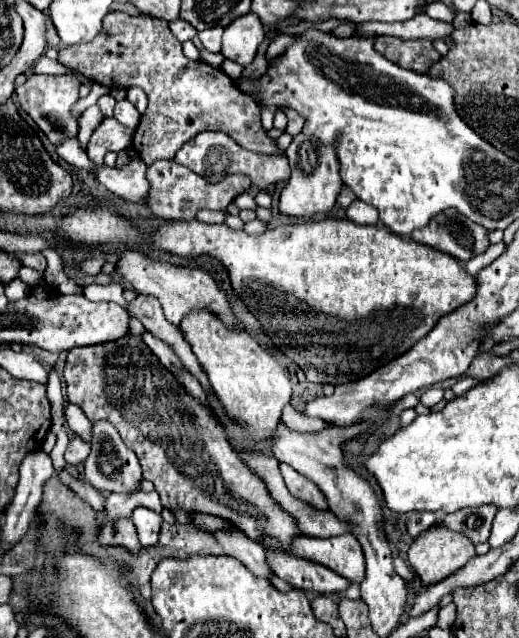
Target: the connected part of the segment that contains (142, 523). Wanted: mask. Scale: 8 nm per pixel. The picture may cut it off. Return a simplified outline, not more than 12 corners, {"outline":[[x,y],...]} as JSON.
{"outline":[[136,508],[132,522],[142,546],[156,546],[160,514]]}

